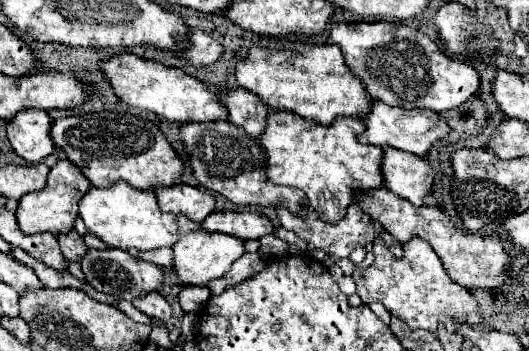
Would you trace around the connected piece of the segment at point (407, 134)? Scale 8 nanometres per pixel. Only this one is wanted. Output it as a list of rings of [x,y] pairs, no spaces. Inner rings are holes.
[[[371,102],[371,108],[365,116],[359,118],[365,126],[365,130],[357,136],[363,144],[373,146],[393,146],[397,150],[411,152],[415,156],[425,156],[433,142],[443,140],[449,132],[443,118],[439,118],[437,112],[431,110],[405,110],[405,108],[391,108],[383,102]]]

